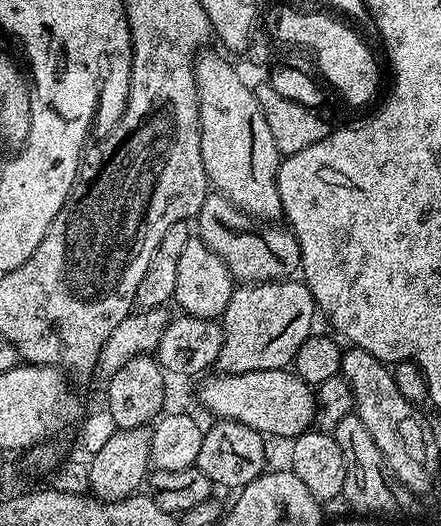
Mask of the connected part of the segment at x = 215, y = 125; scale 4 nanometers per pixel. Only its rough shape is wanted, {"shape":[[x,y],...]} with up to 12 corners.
{"shape":[[197,52],[208,183],[279,221],[282,157],[229,57]]}

